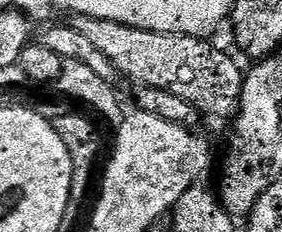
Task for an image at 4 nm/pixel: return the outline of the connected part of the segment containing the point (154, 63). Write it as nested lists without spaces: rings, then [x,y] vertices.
[[[106,30],[89,33],[93,45],[112,60],[125,79],[158,88],[192,105],[199,113],[233,117],[241,104],[245,73],[237,62],[205,39],[169,32]]]

